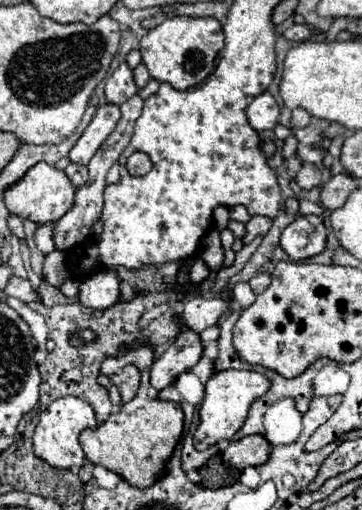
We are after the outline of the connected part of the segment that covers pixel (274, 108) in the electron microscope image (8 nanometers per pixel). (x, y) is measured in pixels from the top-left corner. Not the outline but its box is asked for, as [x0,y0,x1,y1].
[247,92,279,132]

